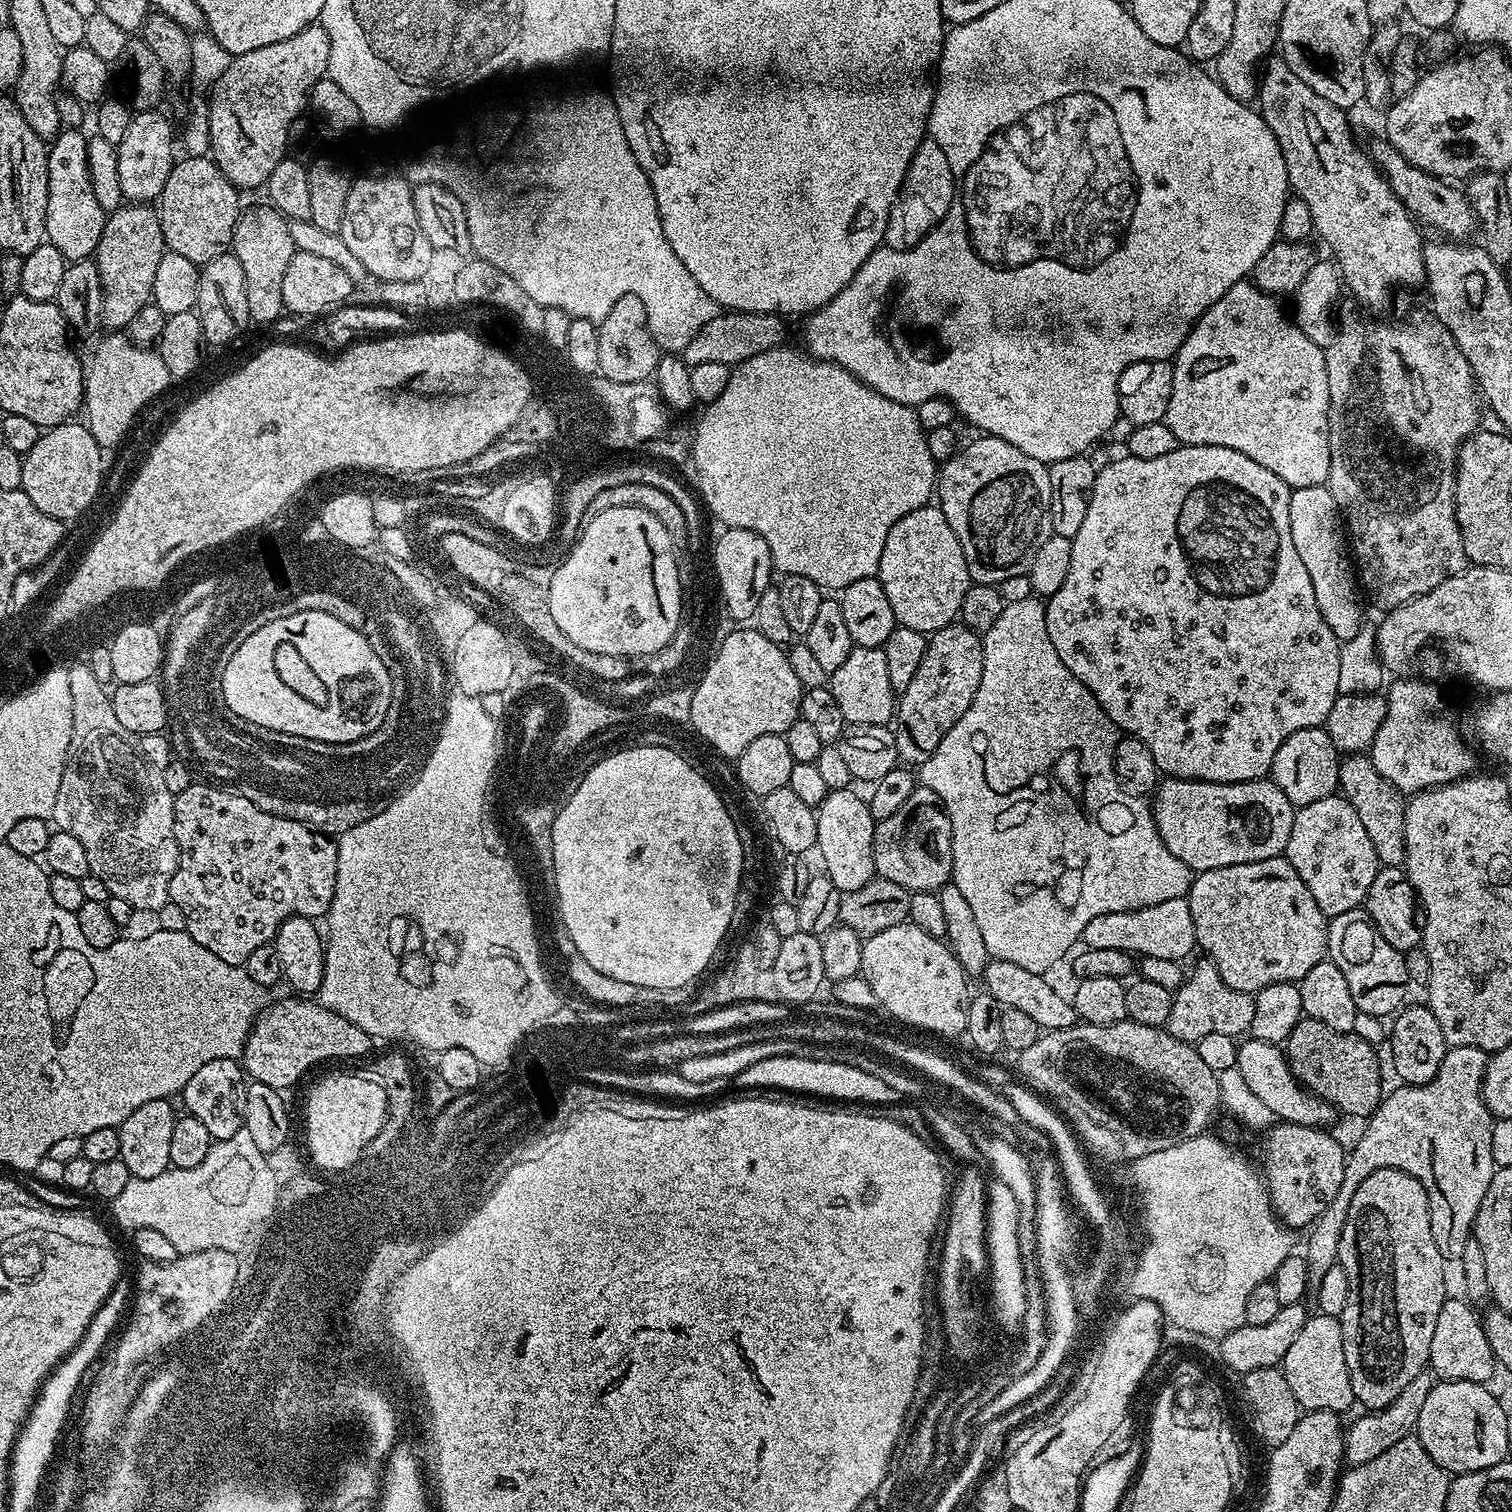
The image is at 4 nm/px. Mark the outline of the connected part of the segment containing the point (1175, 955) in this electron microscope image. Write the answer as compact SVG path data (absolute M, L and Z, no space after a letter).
M1184 896L1134 912L1098 915L1086 926L1080 942L1086 950L1122 950L1134 956L1164 958L1176 963L1184 961L1197 947L1196 927L1190 916L1188 899Z

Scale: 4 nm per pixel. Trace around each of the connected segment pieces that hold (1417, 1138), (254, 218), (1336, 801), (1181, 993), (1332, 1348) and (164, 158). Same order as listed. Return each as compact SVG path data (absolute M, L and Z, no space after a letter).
M1458 1046L1457 1048L1449 1047L1447 1054L1442 1058L1442 1066L1438 1066L1438 1074L1434 1074L1434 1078L1430 1082L1425 1084L1404 1084L1387 1093L1381 1099L1379 1106L1372 1111L1372 1115L1367 1117L1366 1123L1368 1124L1364 1128L1364 1133L1356 1140L1356 1145L1350 1148L1344 1161L1344 1177L1342 1178L1342 1186L1338 1190L1336 1199L1334 1201L1337 1209L1343 1210L1347 1208L1350 1198L1354 1194L1354 1190L1358 1190L1358 1186L1370 1174L1374 1174L1374 1170L1382 1170L1383 1168L1389 1168L1390 1170L1400 1170L1406 1174L1410 1174L1410 1178L1414 1178L1422 1186L1422 1190L1426 1192L1426 1198L1428 1199L1428 1213L1430 1214L1430 1234L1434 1234L1434 1246L1438 1246L1440 1255L1445 1258L1451 1258L1454 1256L1460 1256L1462 1254L1462 1248L1466 1242L1468 1236L1473 1231L1476 1215L1478 1214L1478 1206L1482 1206L1482 1198L1486 1198L1486 1190L1490 1186L1492 1181L1492 1175L1497 1170L1496 1163L1494 1162L1494 1156L1490 1154L1490 1130L1494 1123L1494 1117L1489 1112L1488 1107L1484 1105L1484 1071L1488 1065L1489 1053L1478 1050L1472 1046Z
M267 202L245 207L241 211L236 229L232 235L231 251L242 262L246 273L246 299L250 305L252 324L272 324L286 309L282 302L282 277L290 258L297 252L294 240L290 236L289 219Z
M1333 794L1326 798L1318 798L1318 802L1310 802L1310 806L1296 808L1295 814L1294 822L1290 826L1290 838L1282 855L1290 862L1290 866L1294 866L1294 870L1298 870L1298 878L1306 882L1306 890L1314 894L1318 910L1322 910L1324 916L1331 918L1338 914L1346 914L1346 910L1360 908L1364 899L1368 897L1370 882L1374 882L1382 865L1374 850L1374 842L1370 842L1370 837L1358 818L1358 810L1350 806L1343 794Z
M1200 958L1196 969L1190 972L1173 995L1166 1027L1175 1040L1190 1045L1195 1045L1196 1041L1206 1038L1206 1034L1230 1034L1240 1038L1248 1032L1250 1022L1254 1022L1255 1001L1253 993L1239 992L1226 986L1226 982L1222 982L1211 960Z
M1309 1315L1305 1319L1302 1330L1298 1330L1298 1338L1290 1342L1282 1361L1282 1371L1286 1378L1286 1386L1290 1386L1290 1394L1294 1394L1297 1404L1304 1412L1334 1412L1344 1414L1348 1407L1353 1407L1354 1397L1350 1386L1350 1374L1346 1370L1346 1354L1342 1354L1342 1336L1340 1321L1334 1316Z
M140 110L135 113L130 122L130 127L126 129L126 135L122 138L122 142L116 145L116 153L118 154L118 178L122 185L122 194L125 201L128 202L156 202L159 201L162 194L162 186L166 186L166 178L170 178L170 170L174 161L177 159L178 153L172 149L172 124L166 117L160 113L160 110Z

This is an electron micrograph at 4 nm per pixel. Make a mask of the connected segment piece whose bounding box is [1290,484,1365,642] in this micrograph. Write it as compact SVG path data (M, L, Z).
M1325 485L1291 489L1290 538L1306 574L1310 574L1310 586L1314 586L1314 602L1330 626L1336 639L1343 642L1354 638L1364 625L1364 608L1360 605L1361 593L1354 575L1354 564L1346 551L1346 536L1342 531L1342 517L1330 490Z

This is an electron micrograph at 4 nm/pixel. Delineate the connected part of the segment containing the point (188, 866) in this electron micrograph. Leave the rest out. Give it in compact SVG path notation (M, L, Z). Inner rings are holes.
M194 782L188 789L182 790L182 794L178 794L174 798L174 838L180 847L180 861L174 878L170 878L168 899L171 907L173 909L176 907L184 915L183 931L188 932L190 938L194 938L194 942L198 942L198 946L206 946L206 950L210 950L210 954L218 954L218 958L222 958L222 962L243 966L246 958L250 958L251 952L258 950L258 946L266 946L275 941L282 922L286 922L288 916L327 917L328 907L332 904L336 890L336 875L338 874L337 841L320 831L316 831L315 828L308 827L300 821L292 821L290 818L267 813L266 810L254 806L254 802L250 802L249 798L240 796L240 793L235 790L227 792L226 789L215 788L212 784Z

